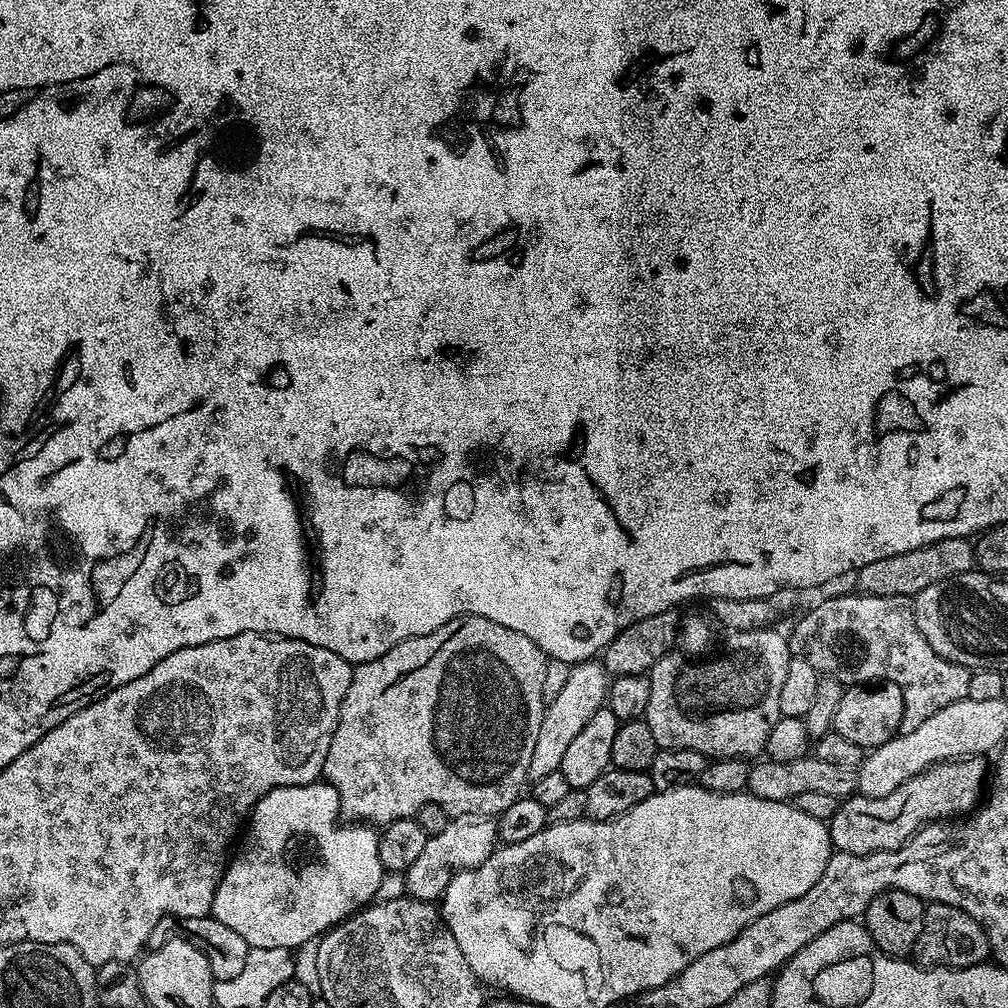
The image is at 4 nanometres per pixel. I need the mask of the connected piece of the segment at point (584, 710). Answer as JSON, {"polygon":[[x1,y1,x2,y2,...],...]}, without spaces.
{"polygon":[[599,659,584,660,569,667,566,682,562,682,560,689,547,701,542,726,538,726,538,738,534,742,534,754,530,758,529,781,560,771,562,758,574,737,582,731,586,722,590,722,593,714,598,714,598,710,605,707,609,683,610,674,605,671]]}

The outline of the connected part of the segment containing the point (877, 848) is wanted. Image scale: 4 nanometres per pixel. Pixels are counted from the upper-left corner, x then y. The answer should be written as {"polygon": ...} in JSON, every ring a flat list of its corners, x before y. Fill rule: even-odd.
{"polygon":[[984,756,947,760,944,764,930,766,922,774,914,774,914,778,902,782,902,786,898,786,894,794,886,794,886,798,859,794,847,797,827,821,833,849,859,856,898,850,924,825,971,813,986,792,986,781,990,776,990,764,986,761]]}

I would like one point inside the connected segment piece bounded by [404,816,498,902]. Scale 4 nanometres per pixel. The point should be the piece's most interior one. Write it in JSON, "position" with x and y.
{"position":[467,841]}

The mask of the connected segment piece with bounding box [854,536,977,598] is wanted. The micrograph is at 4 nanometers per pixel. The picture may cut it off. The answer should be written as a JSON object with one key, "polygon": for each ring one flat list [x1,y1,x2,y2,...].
{"polygon":[[959,536,942,538,930,546,918,546,918,550,910,550,906,554,894,554,894,558,870,562,855,573,854,579,860,583,859,591,869,596,914,598,919,592,926,590,926,586,934,586,934,582,942,582,958,574,966,574,976,567,975,543,969,537]]}

